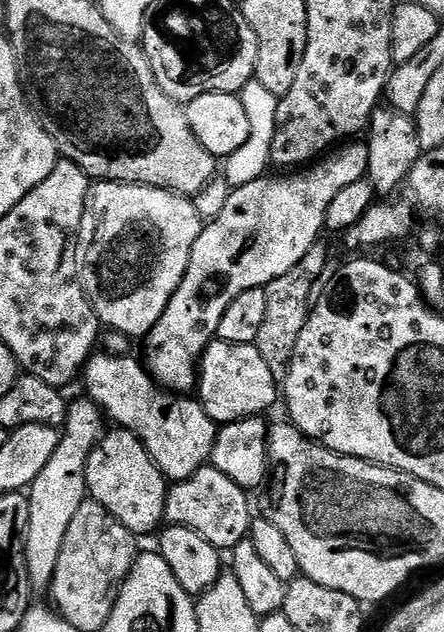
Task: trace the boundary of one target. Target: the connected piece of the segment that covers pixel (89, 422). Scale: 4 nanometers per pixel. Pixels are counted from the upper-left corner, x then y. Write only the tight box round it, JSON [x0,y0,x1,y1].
[24,399,106,590]

